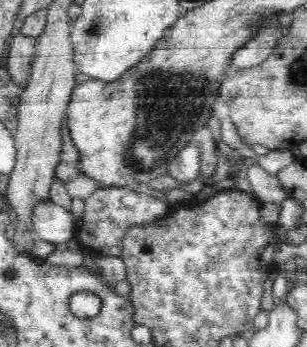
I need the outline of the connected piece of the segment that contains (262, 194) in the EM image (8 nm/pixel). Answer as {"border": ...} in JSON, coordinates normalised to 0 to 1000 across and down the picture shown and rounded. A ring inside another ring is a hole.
{"border":[[[818,470],[805,481],[801,513],[837,568],[857,582],[915,591],[941,568],[935,550],[912,536],[906,513],[837,470]]]}

